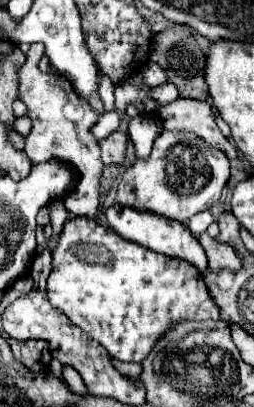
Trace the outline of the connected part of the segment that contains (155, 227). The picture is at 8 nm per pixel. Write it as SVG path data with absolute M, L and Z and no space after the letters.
M111 204L109 208L105 208L105 218L111 226L111 230L115 234L119 234L121 238L129 240L129 242L137 242L153 252L165 254L169 258L181 258L187 260L189 264L197 266L197 270L205 272L207 270L207 256L203 246L199 244L199 240L189 232L189 228L177 220L171 218L163 218L163 216L155 216L149 212L139 212L135 208L127 208L127 206L119 206L119 204Z

